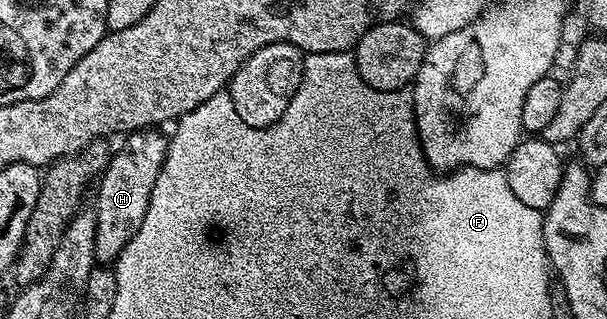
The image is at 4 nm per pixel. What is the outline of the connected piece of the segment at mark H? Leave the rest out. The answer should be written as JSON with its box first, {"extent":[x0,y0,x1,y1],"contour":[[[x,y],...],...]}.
{"extent":[94,128,169,264],"contour":[[[157,128],[134,130],[124,139],[125,147],[110,162],[108,160],[104,163],[101,183],[100,178],[96,183],[94,259],[98,263],[109,264],[117,259],[123,248],[127,248],[127,244],[133,239],[134,230],[139,224],[143,224],[143,216],[147,216],[151,192],[155,188],[155,180],[163,168],[163,160],[169,147],[169,138],[161,135],[161,132]]]}

